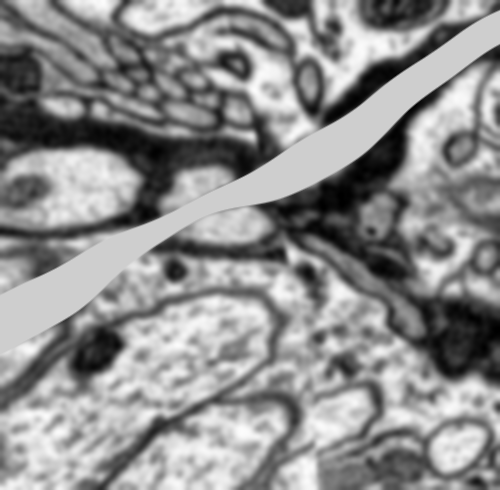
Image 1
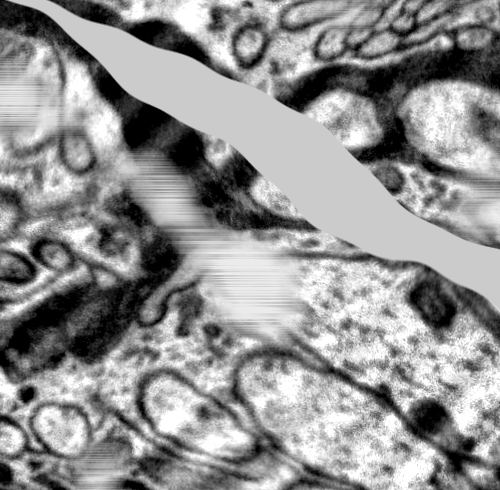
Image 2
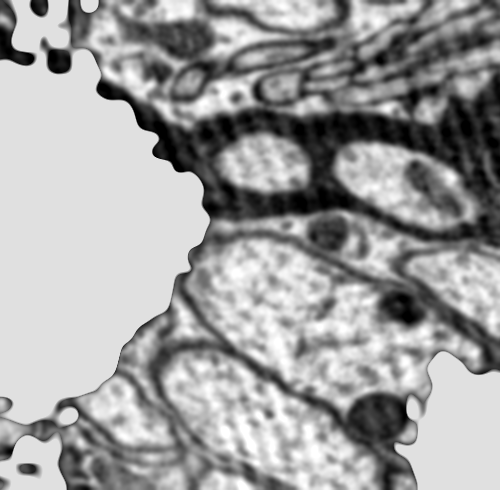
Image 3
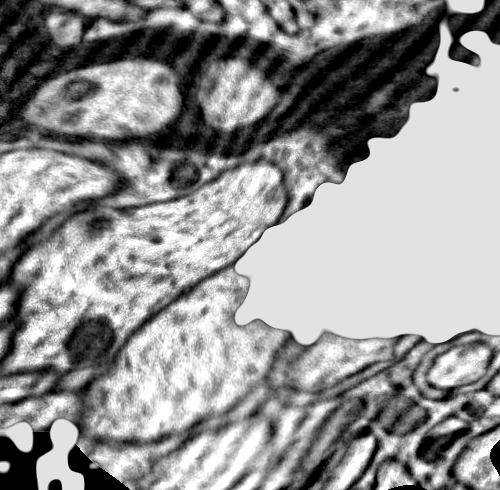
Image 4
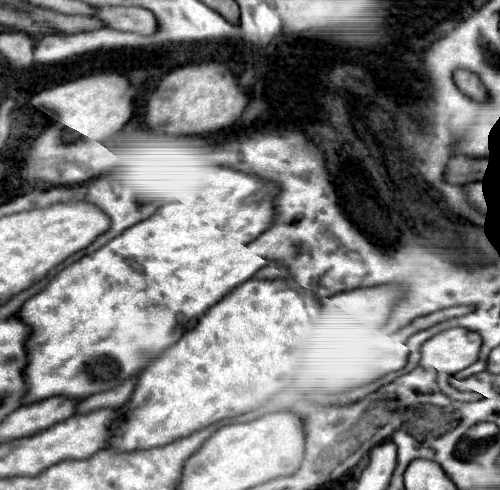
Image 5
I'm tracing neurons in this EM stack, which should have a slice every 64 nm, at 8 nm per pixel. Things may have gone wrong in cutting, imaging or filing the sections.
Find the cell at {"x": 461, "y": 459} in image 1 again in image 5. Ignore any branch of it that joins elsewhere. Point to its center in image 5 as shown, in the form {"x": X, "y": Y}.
{"x": 450, "y": 352}

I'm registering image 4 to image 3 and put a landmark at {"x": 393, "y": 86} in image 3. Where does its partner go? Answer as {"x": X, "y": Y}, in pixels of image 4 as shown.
{"x": 101, "y": 8}

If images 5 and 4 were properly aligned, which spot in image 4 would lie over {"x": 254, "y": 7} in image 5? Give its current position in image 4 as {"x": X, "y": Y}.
{"x": 310, "y": 11}

